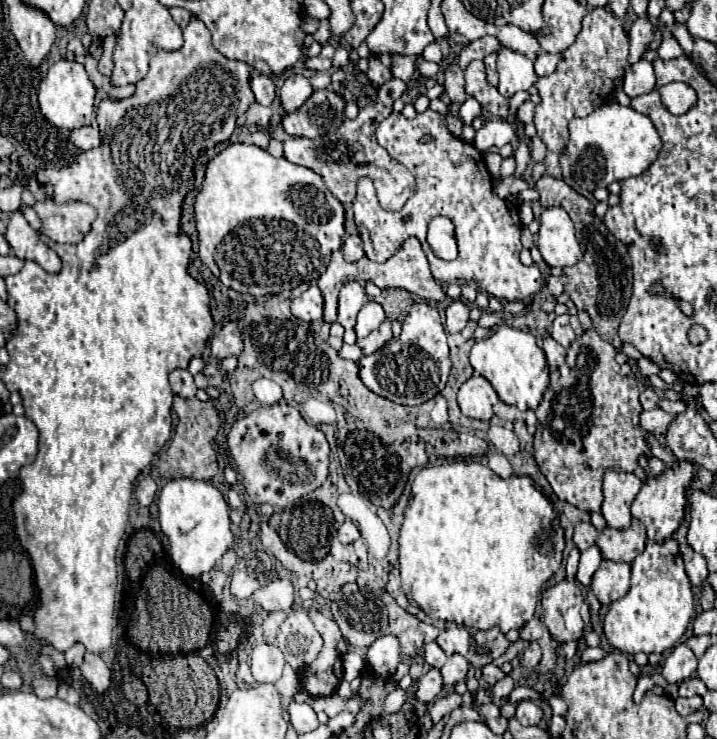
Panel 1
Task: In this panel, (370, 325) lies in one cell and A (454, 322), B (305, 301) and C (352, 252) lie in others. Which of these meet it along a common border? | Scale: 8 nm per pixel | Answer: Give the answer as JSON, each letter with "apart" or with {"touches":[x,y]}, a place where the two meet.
{"A":"apart","B":"apart","C":"apart"}

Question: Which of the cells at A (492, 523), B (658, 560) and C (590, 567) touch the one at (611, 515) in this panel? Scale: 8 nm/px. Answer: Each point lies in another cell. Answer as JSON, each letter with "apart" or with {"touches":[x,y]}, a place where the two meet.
{"A":"apart","B":"apart","C":"apart"}

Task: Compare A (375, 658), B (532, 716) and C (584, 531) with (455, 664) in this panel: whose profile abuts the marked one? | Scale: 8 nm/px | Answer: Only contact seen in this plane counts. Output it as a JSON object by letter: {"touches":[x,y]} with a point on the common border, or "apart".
{"A":"apart","B":"apart","C":"apart"}

